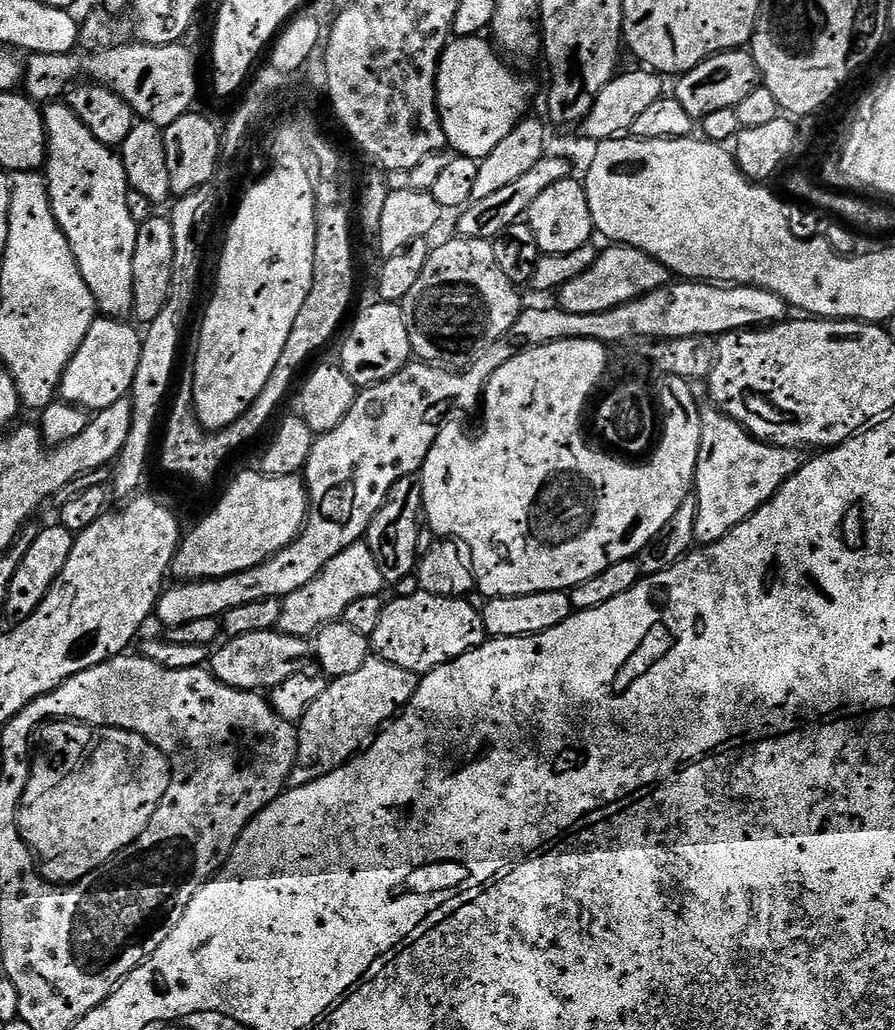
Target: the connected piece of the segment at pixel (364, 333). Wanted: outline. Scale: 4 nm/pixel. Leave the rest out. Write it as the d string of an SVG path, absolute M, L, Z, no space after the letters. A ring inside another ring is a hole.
M375 303L362 309L357 314L352 329L343 333L344 345L341 346L338 357L340 369L360 390L370 387L371 384L386 382L386 378L401 372L414 356L403 307L400 304Z

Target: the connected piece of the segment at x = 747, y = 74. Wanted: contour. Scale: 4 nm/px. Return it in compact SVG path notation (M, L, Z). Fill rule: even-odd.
M733 50L730 52L717 52L715 56L707 56L698 66L679 77L674 91L674 99L682 102L686 114L694 122L701 122L708 115L718 110L736 108L750 90L754 90L761 83L762 77L758 66L754 62L751 51Z

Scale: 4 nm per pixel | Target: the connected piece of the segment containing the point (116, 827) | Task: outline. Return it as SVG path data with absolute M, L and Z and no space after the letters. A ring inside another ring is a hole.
M64 718L49 723L39 736L40 757L31 761L16 823L25 844L40 855L40 875L57 886L74 884L96 868L103 868L106 861L114 859L146 830L172 784L172 768L158 746L124 728L93 728Z

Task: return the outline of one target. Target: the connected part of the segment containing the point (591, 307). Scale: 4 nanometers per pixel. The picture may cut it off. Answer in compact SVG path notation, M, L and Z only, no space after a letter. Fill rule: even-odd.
M608 246L608 249L597 255L594 266L586 270L586 274L578 274L578 278L570 278L558 289L559 307L570 314L590 314L605 312L617 308L620 304L629 304L632 300L663 288L669 283L670 273L652 256L642 250L627 246Z

